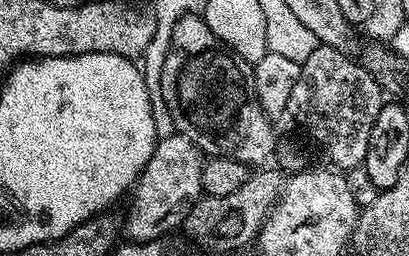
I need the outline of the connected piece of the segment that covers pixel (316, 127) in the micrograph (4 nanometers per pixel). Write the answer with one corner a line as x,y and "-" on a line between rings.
317,45
314,53
300,64
300,76
290,91
286,115
320,146
333,168
349,173
363,164
370,145
370,129
374,129
385,102
379,84
353,56

